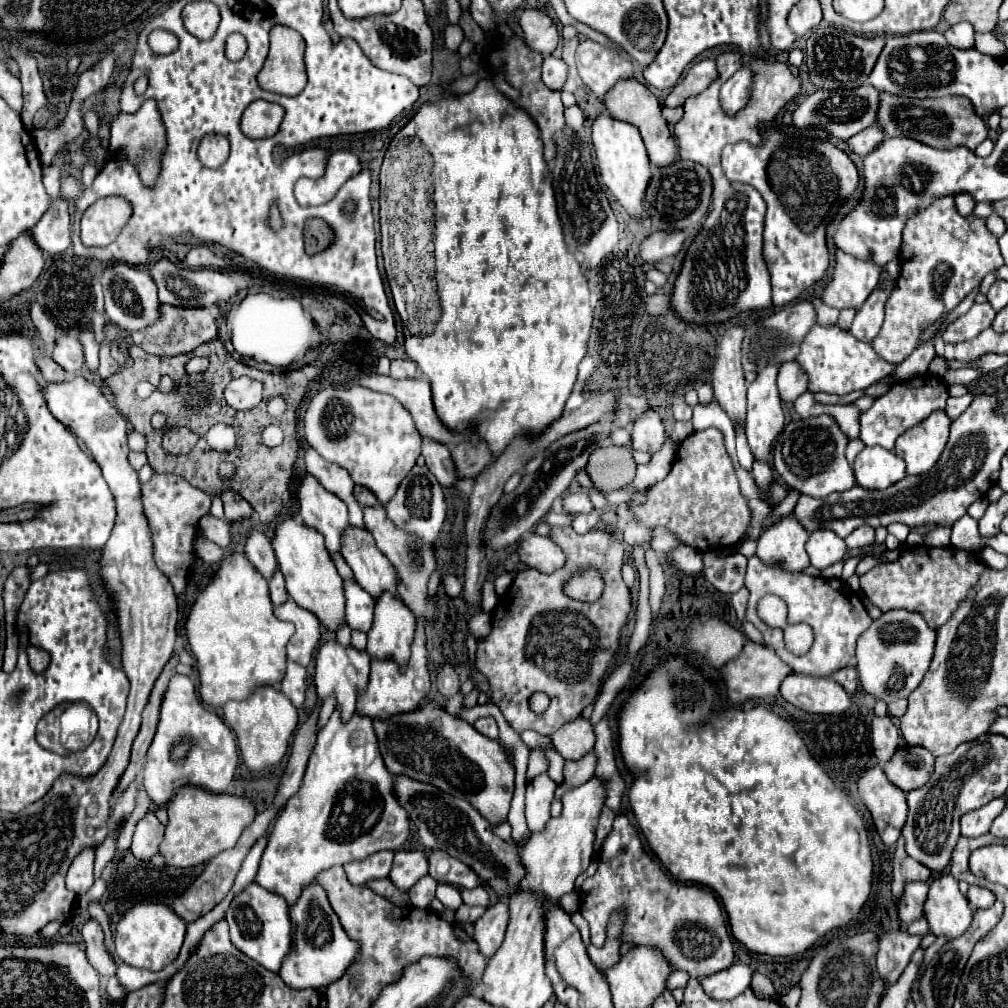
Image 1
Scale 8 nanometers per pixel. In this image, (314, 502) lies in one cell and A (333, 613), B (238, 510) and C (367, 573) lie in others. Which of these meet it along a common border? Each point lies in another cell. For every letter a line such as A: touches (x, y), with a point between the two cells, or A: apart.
A: touches (317, 532)
B: apart
C: touches (341, 539)

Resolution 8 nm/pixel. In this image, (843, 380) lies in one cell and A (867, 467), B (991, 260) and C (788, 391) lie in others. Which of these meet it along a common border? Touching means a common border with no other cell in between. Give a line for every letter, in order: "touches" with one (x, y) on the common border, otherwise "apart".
A: apart
B: touches (880, 355)
C: touches (803, 371)

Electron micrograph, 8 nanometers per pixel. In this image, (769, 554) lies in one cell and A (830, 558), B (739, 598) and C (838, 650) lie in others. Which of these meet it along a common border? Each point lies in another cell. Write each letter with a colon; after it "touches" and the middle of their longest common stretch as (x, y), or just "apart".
A: touches (806, 550)
B: apart
C: touches (776, 566)

